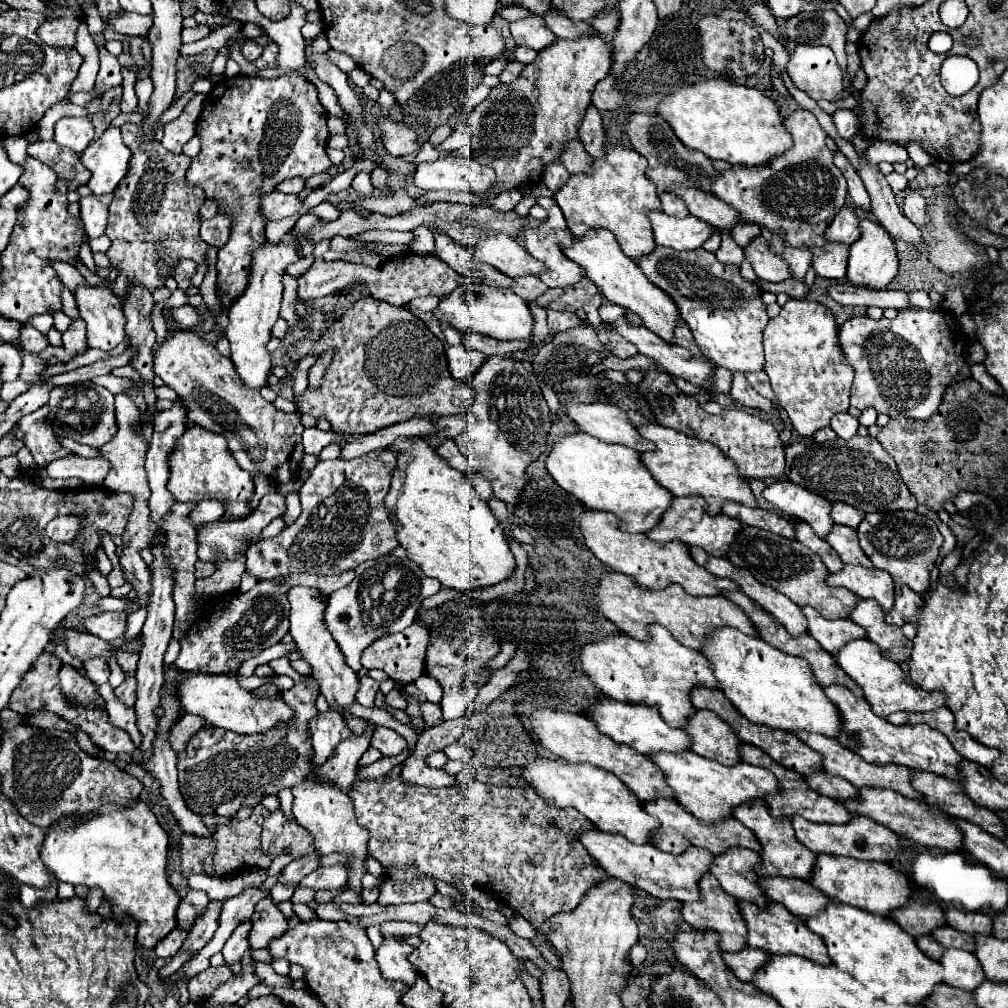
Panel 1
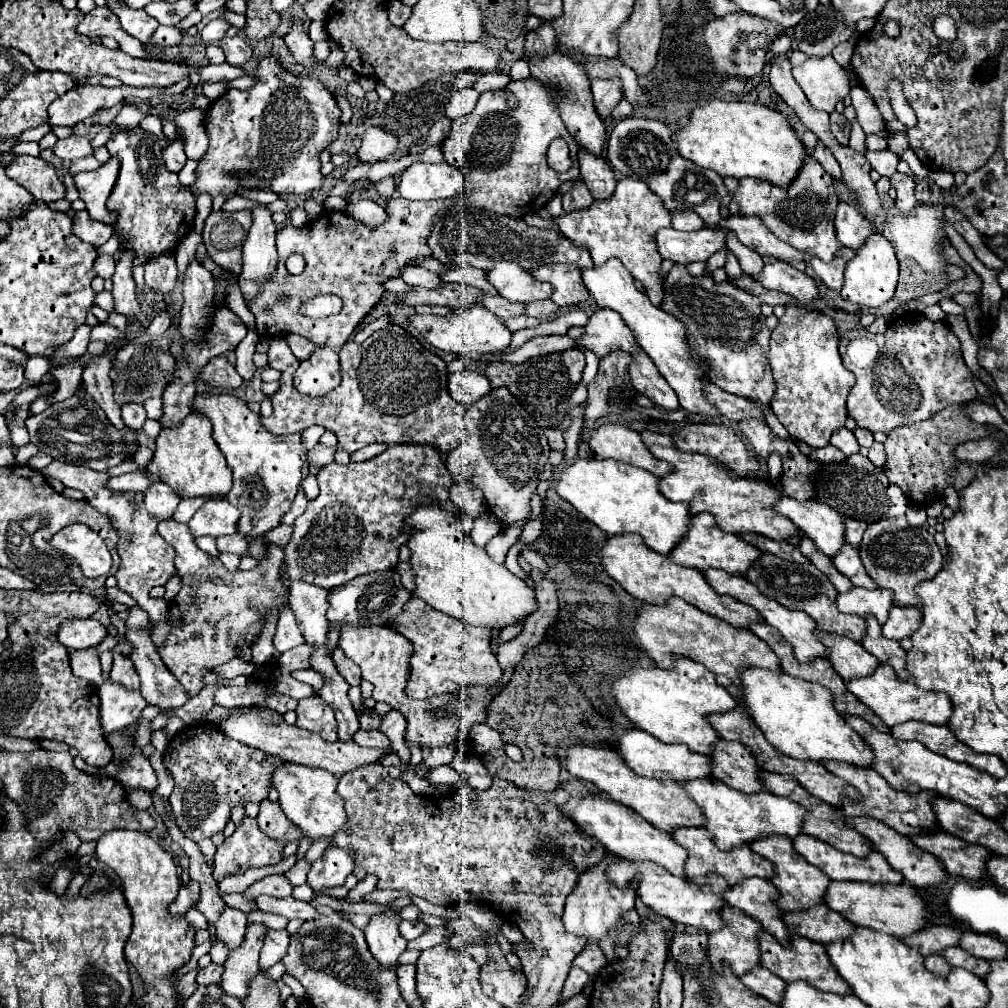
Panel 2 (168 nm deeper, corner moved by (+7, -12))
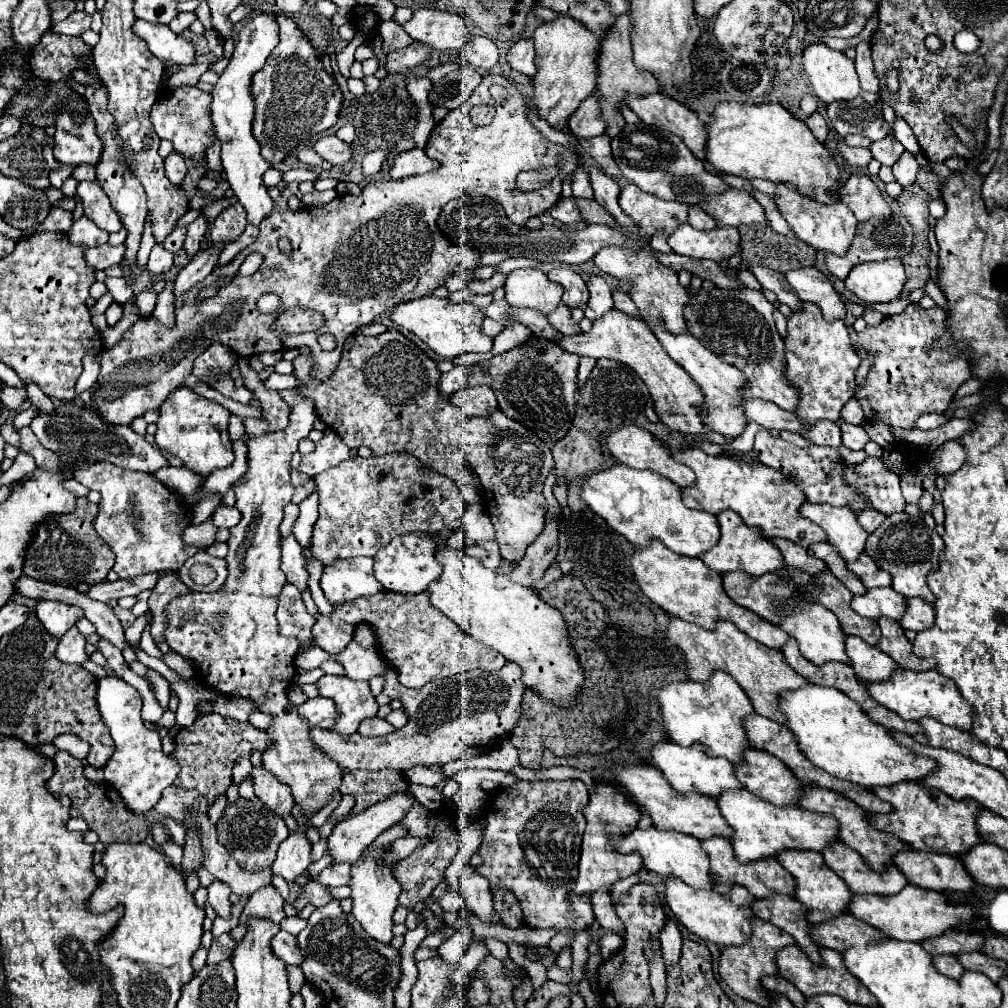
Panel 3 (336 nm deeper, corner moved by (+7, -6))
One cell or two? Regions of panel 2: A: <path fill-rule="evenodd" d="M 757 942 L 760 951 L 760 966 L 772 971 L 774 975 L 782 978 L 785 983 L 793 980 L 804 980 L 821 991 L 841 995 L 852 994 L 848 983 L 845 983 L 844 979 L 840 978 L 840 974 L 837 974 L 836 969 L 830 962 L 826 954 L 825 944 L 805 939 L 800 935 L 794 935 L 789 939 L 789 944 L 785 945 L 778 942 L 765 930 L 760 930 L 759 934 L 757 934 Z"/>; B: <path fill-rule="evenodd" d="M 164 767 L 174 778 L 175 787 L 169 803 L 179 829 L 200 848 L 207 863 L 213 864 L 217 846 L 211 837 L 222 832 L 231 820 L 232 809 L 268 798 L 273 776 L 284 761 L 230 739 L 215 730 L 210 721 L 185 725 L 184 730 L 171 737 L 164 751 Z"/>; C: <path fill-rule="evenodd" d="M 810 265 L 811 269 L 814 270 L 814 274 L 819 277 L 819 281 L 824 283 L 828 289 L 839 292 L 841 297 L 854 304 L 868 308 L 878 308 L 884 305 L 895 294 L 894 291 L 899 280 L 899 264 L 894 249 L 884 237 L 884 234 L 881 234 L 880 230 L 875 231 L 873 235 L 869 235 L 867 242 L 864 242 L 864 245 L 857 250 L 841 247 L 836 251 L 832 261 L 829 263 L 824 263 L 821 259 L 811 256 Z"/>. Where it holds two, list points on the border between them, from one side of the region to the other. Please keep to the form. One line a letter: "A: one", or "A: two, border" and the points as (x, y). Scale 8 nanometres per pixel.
A: one
B: one
C: two, border (856, 250), (844, 267), (843, 283), (840, 291)

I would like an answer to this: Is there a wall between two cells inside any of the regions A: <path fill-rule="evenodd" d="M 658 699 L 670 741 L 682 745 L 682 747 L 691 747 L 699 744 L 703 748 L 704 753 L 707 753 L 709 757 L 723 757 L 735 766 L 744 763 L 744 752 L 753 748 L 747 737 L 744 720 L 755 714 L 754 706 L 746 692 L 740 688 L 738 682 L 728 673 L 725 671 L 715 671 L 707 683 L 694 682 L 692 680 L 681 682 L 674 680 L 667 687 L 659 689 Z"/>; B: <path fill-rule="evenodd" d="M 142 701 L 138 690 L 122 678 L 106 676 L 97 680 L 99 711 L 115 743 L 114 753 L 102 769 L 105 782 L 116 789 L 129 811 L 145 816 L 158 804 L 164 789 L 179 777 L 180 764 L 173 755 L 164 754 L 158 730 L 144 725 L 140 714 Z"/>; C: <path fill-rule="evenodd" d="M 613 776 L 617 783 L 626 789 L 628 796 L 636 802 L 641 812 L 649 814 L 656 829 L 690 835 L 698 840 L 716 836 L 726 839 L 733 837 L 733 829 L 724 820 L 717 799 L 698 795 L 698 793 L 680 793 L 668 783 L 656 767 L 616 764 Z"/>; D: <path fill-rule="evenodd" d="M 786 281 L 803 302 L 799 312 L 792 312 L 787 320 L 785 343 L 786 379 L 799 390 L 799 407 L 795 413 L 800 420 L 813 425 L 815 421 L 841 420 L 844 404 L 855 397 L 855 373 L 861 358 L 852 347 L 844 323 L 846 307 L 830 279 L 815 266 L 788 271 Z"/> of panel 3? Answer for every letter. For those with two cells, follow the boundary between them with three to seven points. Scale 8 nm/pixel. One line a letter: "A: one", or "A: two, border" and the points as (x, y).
A: one
B: one
C: one
D: two, border (803, 302), (806, 301), (814, 304), (821, 312), (821, 315), (828, 321), (842, 320)

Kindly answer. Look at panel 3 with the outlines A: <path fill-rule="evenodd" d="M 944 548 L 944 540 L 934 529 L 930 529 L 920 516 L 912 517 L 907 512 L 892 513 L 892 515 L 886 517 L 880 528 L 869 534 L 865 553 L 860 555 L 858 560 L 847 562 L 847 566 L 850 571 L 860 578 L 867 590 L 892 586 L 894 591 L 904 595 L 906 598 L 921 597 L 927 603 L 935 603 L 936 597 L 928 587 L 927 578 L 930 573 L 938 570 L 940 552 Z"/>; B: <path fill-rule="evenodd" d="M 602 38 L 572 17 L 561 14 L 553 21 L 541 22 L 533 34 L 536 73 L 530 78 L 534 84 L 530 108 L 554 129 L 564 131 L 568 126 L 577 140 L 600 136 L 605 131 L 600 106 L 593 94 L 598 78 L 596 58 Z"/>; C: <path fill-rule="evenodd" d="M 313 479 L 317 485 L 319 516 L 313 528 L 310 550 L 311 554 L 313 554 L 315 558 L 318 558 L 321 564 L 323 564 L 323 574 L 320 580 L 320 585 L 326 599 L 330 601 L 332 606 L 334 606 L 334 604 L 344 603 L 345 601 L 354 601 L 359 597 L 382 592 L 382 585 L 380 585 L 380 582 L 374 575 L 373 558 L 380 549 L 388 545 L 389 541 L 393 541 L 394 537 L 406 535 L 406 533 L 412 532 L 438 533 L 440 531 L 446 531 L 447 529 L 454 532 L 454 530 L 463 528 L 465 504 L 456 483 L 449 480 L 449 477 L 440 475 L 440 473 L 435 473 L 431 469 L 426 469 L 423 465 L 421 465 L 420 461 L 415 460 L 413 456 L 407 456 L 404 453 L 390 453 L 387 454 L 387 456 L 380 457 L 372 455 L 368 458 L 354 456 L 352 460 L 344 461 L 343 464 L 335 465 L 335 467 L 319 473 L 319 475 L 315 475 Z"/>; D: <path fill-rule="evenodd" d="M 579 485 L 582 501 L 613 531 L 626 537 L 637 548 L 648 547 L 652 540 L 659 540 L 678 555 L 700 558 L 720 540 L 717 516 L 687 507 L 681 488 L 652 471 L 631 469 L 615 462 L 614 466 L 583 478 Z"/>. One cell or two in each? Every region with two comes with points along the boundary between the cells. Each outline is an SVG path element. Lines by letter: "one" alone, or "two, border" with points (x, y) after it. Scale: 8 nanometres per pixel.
A: two, border (865, 553), (891, 576), (891, 585)
B: two, border (592, 94), (569, 117), (567, 125)
C: two, border (372, 558), (370, 556), (352, 556), (334, 560), (323, 566)
D: one

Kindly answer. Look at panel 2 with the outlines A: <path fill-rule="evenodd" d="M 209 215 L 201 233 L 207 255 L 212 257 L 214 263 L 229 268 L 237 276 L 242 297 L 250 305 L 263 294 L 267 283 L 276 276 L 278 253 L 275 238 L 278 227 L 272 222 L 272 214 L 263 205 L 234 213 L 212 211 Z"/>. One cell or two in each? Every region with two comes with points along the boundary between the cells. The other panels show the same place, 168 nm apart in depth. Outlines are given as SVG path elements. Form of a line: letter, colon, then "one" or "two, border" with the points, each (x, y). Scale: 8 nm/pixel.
A: two, border (251, 209), (252, 221), (241, 247), (238, 275)

